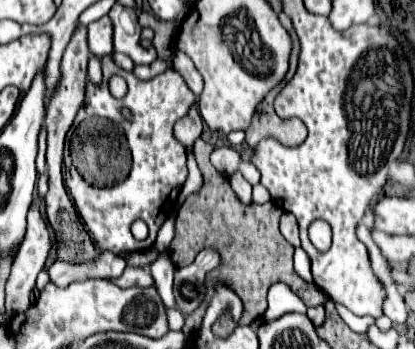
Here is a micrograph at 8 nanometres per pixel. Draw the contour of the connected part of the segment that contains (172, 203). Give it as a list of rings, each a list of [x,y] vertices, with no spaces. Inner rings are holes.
[[[112,55],[102,57],[102,83],[98,87],[94,87],[92,83],[86,83],[86,101],[80,111],[80,117],[104,117],[118,123],[124,129],[124,135],[130,147],[132,169],[124,181],[114,183],[110,187],[90,185],[82,179],[80,173],[72,169],[64,169],[66,189],[76,205],[76,211],[80,213],[82,223],[86,225],[88,233],[94,237],[94,243],[98,249],[112,251],[118,255],[122,251],[128,251],[128,253],[144,251],[154,245],[160,225],[176,209],[180,187],[184,185],[188,175],[186,151],[174,139],[172,127],[178,119],[188,115],[194,103],[196,103],[196,95],[188,89],[184,77],[178,71],[170,69],[162,77],[142,81],[134,73],[118,69]],[[112,75],[122,75],[128,81],[128,89],[132,89],[132,103],[118,101],[110,95],[108,79]],[[122,109],[130,109],[130,119],[124,119]],[[136,219],[146,221],[150,229],[150,235],[144,241],[136,241],[130,231],[130,225]]]

